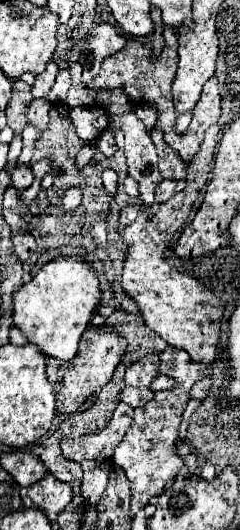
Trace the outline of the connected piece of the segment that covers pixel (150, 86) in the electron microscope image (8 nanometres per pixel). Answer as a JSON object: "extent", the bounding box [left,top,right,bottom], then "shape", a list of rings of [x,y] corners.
{"extent":[88,27,200,162],"shape":[[[166,27],[166,45],[164,51],[152,59],[152,51],[148,45],[142,45],[136,39],[128,39],[126,41],[126,51],[118,51],[114,55],[110,55],[104,63],[100,73],[94,77],[94,81],[88,85],[92,91],[110,91],[110,89],[122,89],[132,101],[138,103],[150,103],[154,105],[156,113],[158,113],[158,121],[156,121],[156,129],[164,133],[164,141],[168,141],[168,145],[172,149],[176,149],[180,153],[180,157],[185,162],[198,153],[200,143],[192,143],[192,141],[184,141],[184,135],[178,135],[174,131],[174,105],[172,105],[172,81],[176,75],[176,63],[178,63],[178,39],[176,39],[176,31]]]}

